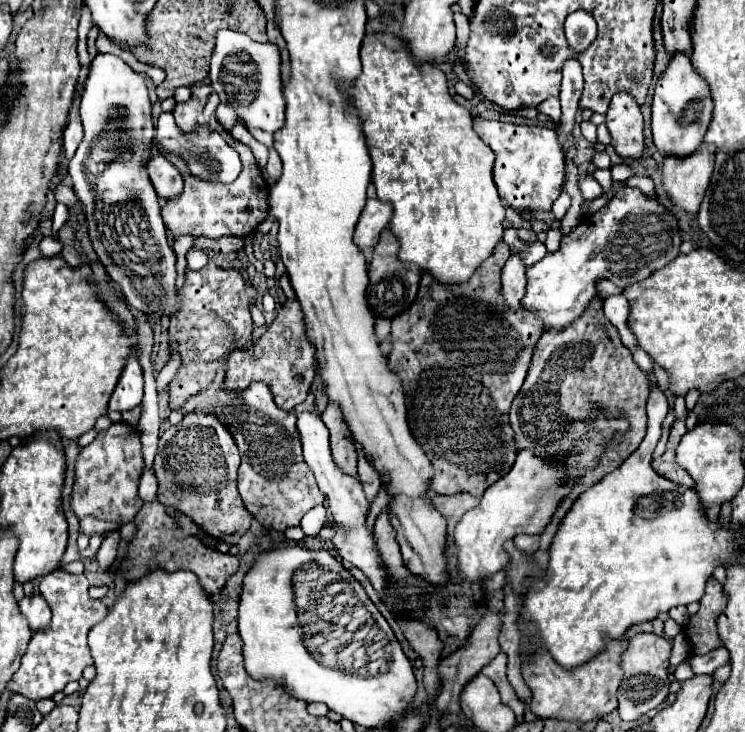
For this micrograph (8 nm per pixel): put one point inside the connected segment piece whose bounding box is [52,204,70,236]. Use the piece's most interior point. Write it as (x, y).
(61, 213)

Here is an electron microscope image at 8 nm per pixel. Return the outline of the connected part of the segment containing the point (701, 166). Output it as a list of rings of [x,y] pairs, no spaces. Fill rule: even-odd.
[[[700,146],[686,158],[666,158],[662,166],[662,186],[670,202],[696,216],[714,170],[714,146]]]

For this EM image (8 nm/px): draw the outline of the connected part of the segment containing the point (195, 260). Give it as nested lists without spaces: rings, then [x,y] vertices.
[[[194,248],[186,254],[186,258],[188,258],[188,268],[190,268],[190,270],[200,270],[200,268],[208,262],[206,252],[202,252],[202,250],[194,250]]]

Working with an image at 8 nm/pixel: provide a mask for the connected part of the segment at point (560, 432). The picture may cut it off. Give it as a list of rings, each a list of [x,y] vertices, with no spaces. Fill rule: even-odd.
[[[598,296],[570,326],[542,334],[536,344],[524,386],[514,398],[508,414],[510,426],[514,430],[516,452],[532,448],[532,452],[542,460],[552,460],[562,464],[562,468],[568,468],[568,458],[578,454],[576,444],[588,434],[586,428],[598,418],[598,414],[606,414],[606,418],[624,418],[628,420],[630,428],[624,434],[616,432],[606,442],[604,454],[598,458],[598,466],[576,478],[570,494],[558,504],[550,524],[540,534],[540,550],[550,548],[560,522],[574,500],[592,484],[600,482],[602,476],[616,470],[632,452],[636,452],[646,434],[648,390],[646,376],[636,366],[628,348],[622,344],[618,328],[606,320],[602,312],[602,300]]]

